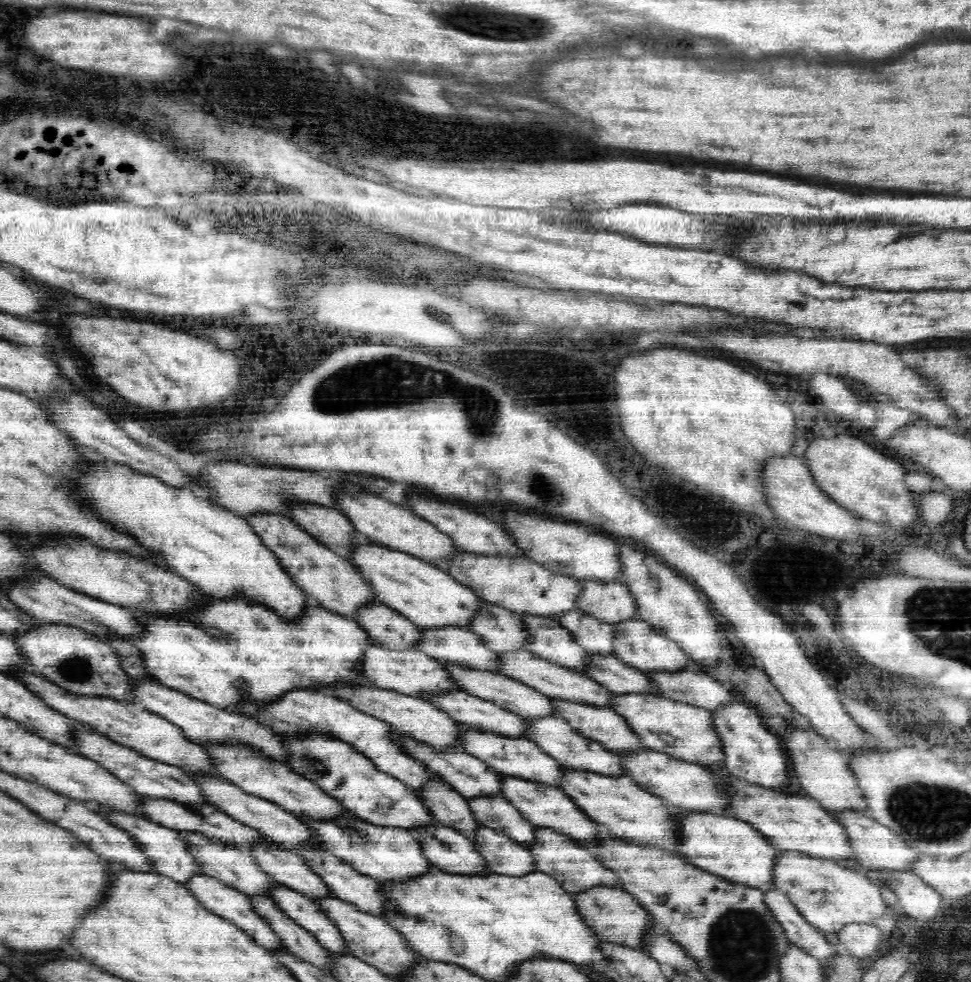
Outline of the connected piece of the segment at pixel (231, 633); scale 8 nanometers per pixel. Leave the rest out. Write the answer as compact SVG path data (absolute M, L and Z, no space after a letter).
M208 597L204 609L190 610L178 618L167 616L145 616L136 613L143 632L137 637L134 646L140 649L144 665L150 676L164 686L188 694L224 711L235 713L239 703L249 700L252 705L262 707L276 703L282 694L290 690L322 691L336 684L364 683L360 666L364 660L366 646L370 643L368 634L352 616L340 616L320 606L304 610L304 616L287 622L273 610L256 605L244 597L228 601L218 601Z

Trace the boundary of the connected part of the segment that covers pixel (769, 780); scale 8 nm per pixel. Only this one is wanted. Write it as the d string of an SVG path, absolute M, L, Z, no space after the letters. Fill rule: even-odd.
M732 700L730 704L712 712L713 724L722 741L724 768L736 778L762 788L781 791L788 778L790 760L783 748L781 738L762 725L763 719L743 703Z

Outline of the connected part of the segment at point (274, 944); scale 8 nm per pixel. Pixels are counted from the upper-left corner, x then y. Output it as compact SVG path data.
M204 873L200 874L200 876L190 878L185 885L206 909L233 922L239 929L249 934L258 946L263 946L272 953L276 950L283 950L283 952L288 951L287 948L283 946L282 942L280 942L280 939L278 939L278 935L270 928L270 923L268 923L266 919L262 919L262 917L254 911L254 907L252 907L252 903L250 903L250 897L247 895L220 882L217 878L212 878Z

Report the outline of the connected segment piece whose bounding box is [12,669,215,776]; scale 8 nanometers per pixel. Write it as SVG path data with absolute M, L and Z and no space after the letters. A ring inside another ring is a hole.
M26 669L12 672L12 678L24 682L24 685L38 695L52 710L84 723L91 730L105 735L112 742L121 743L122 746L129 746L141 755L145 755L146 758L177 766L187 773L190 772L190 774L210 774L215 776L214 763L212 763L210 755L206 753L206 749L202 745L189 741L179 726L168 721L167 718L162 718L158 714L149 712L140 702L135 704L120 703L113 698L72 694L37 674L30 674Z

